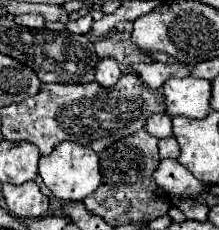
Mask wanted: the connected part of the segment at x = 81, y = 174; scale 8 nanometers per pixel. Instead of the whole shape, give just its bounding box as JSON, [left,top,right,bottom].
[40,142,100,200]

